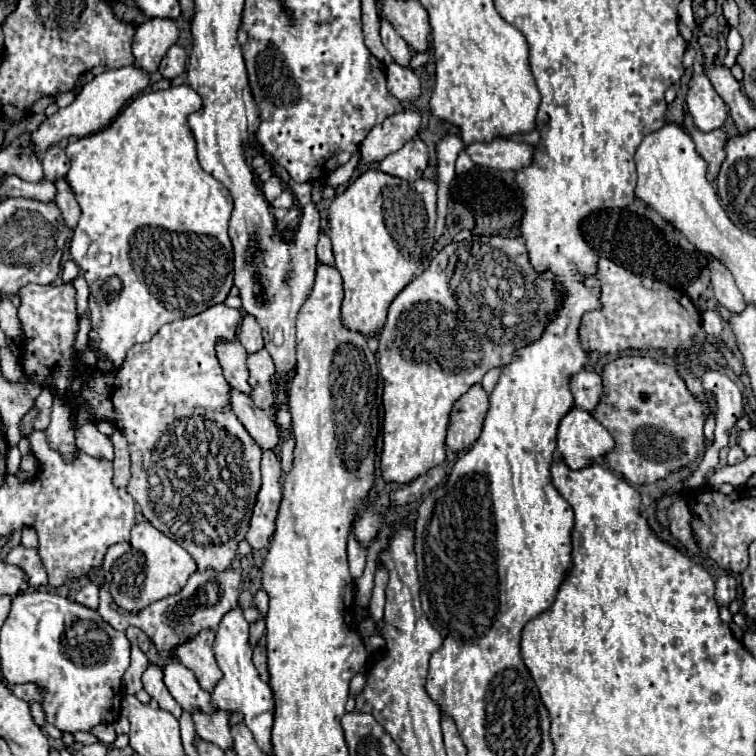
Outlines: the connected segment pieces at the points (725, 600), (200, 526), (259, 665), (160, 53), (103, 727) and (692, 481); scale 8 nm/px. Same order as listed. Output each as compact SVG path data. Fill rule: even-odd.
M722 574L722 578L716 580L716 592L714 598L718 606L728 606L736 598L736 580L728 574Z
M216 304L204 312L200 312L198 316L190 316L186 320L180 320L180 322L170 322L170 324L164 324L156 336L152 336L150 342L142 344L142 348L138 350L130 350L128 356L126 356L126 362L116 370L116 376L114 374L94 374L94 378L88 378L80 392L76 394L74 402L72 402L72 408L82 408L82 406L88 406L90 408L90 420L92 422L98 422L98 420L110 420L116 424L116 428L124 430L124 436L128 440L128 450L130 450L130 458L132 458L132 482L126 486L128 494L138 502L138 506L142 508L142 514L144 518L154 526L158 528L162 534L166 534L168 538L172 538L174 542L178 542L198 564L198 570L204 572L206 568L212 568L214 572L222 572L226 570L232 560L236 558L236 552L238 552L238 542L244 540L246 532L248 532L248 522L250 522L250 516L252 516L252 510L254 510L254 502L256 502L256 494L260 490L260 458L262 458L262 450L260 446L252 440L252 436L246 432L246 428L242 426L242 422L234 416L232 408L230 408L230 402L228 402L228 382L224 380L222 376L222 368L220 368L220 362L214 354L214 344L220 336L232 340L238 326L240 326L240 320L242 320L242 312L240 310L234 310L234 308L228 308L226 304ZM148 452L154 452L154 482L148 480Z
M264 638L256 644L256 648L254 648L254 654L252 654L252 664L256 666L256 670L258 670L258 674L260 674L260 678L264 680L264 682L268 682L268 670L266 670L266 642L264 642Z
M150 18L136 28L132 40L132 54L134 66L142 68L144 72L156 72L160 60L174 46L178 40L178 26L172 20Z
M107 723L95 726L90 732L95 735L100 742L106 744L112 744L117 736L114 726Z
M706 368L700 376L706 390L716 394L717 414L714 442L706 449L698 469L683 482L683 490L699 490L706 483L707 472L719 464L719 452L729 442L729 432L738 418L744 414L740 386L724 372Z

